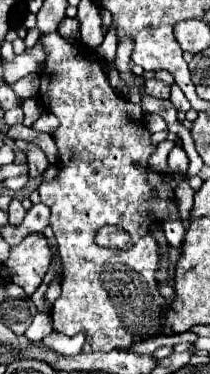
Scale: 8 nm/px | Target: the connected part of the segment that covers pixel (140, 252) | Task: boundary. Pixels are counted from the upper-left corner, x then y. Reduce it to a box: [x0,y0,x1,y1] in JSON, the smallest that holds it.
[38,32,178,352]

